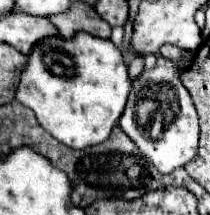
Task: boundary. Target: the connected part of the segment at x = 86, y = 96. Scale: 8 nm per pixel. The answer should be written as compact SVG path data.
M76 33L74 41L68 41L64 37L50 37L48 41L40 41L40 45L36 45L28 59L30 61L22 71L22 79L16 91L16 101L28 105L36 113L38 123L52 137L72 149L86 149L106 141L124 111L126 97L130 91L128 67L122 59L120 49L112 41L96 39L86 33Z

